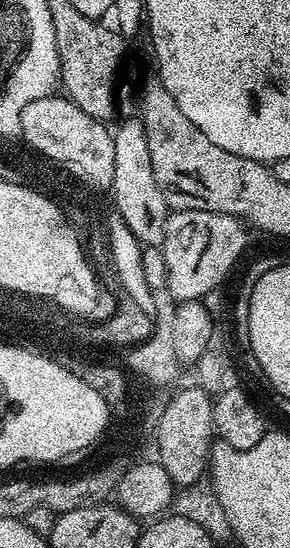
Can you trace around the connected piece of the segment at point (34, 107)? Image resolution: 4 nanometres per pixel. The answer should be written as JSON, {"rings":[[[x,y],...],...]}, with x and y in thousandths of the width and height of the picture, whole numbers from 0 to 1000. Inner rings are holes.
{"rings":[[[221,173],[117,181],[117,188],[93,199],[93,210],[93,246],[128,270],[186,286],[262,294],[293,314],[331,323],[331,330],[369,332],[393,327],[390,237],[362,223],[297,210],[283,195],[269,195]]]}

